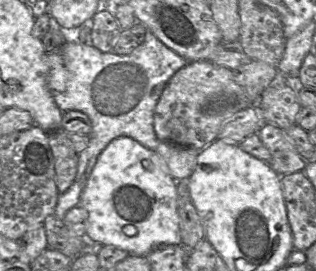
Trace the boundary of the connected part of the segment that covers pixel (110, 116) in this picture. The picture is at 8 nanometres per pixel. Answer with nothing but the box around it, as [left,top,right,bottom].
[46,30,189,221]

